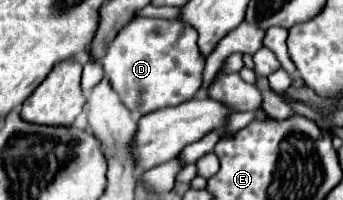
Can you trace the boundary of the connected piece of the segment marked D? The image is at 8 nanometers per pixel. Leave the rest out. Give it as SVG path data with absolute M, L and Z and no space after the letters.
M133 16L129 24L119 30L101 64L123 104L133 114L149 114L197 96L203 84L205 56L197 46L193 26L187 26L187 22L179 18L165 20Z

